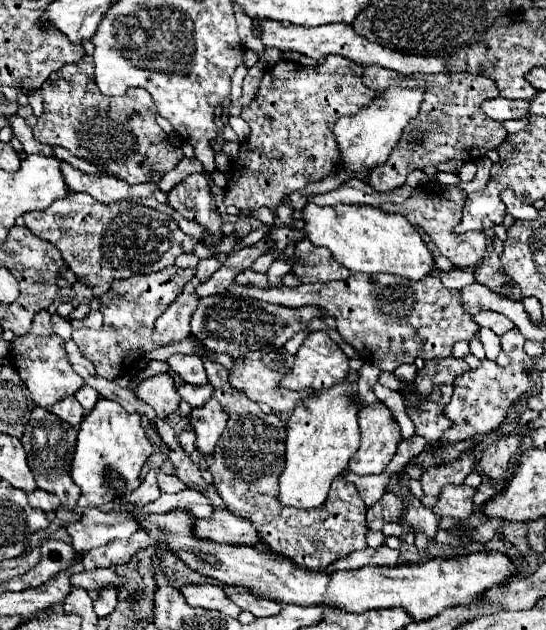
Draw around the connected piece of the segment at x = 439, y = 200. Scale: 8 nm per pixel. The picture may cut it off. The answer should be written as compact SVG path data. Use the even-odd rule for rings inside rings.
M427 182L415 188L415 192L401 204L385 204L381 210L405 216L413 226L421 226L429 238L437 244L443 256L447 256L455 268L473 268L487 254L487 238L483 232L453 234L453 226L461 222L461 208L465 204L465 192L457 186L445 186L439 182Z

